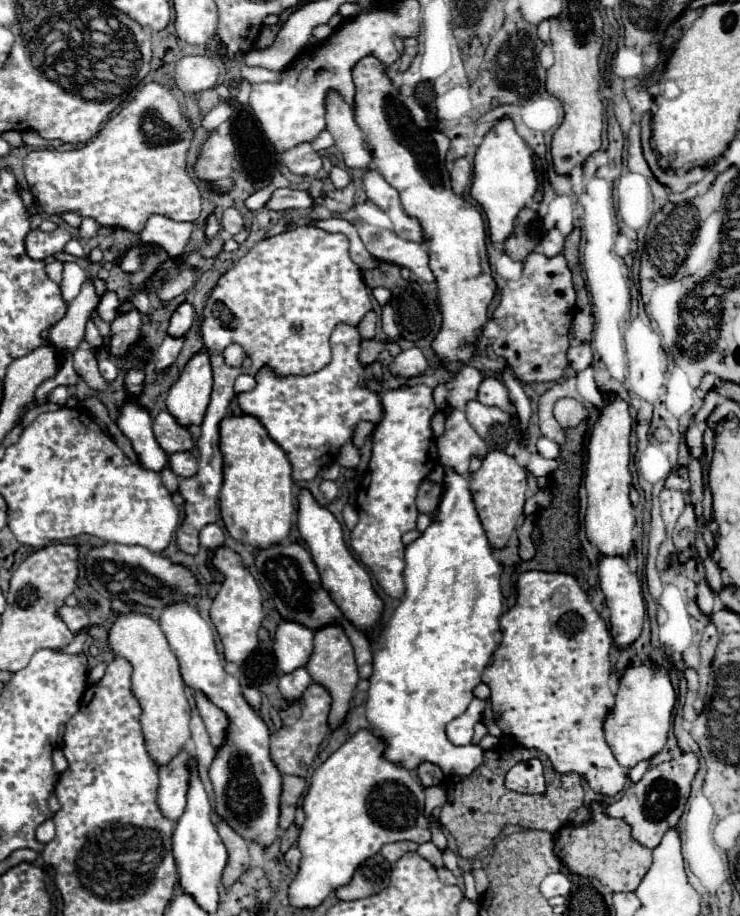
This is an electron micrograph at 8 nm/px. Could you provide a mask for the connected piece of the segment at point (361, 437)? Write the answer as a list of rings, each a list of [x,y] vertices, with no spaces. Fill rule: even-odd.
[[[363,422],[363,424],[359,424],[359,428],[355,430],[355,436],[353,436],[353,444],[357,446],[357,448],[361,448],[363,446],[363,442],[365,442],[365,438],[373,432],[373,424],[371,422]]]

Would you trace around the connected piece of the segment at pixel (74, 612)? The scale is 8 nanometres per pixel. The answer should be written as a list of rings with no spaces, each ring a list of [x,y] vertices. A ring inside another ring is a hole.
[[[63,606],[63,608],[59,610],[59,614],[61,614],[61,618],[65,620],[65,624],[71,628],[73,634],[77,634],[81,628],[89,626],[89,618],[87,618],[87,614],[85,614],[85,610],[83,610],[81,606],[77,606],[77,608]]]

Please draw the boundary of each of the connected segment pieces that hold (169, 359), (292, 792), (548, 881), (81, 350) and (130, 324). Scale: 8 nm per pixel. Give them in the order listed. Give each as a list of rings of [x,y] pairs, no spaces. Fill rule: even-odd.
[[[165,336],[163,344],[161,344],[159,350],[155,352],[155,366],[157,366],[157,372],[175,362],[175,358],[177,358],[177,354],[179,354],[183,342],[185,342],[185,336],[181,336],[181,338]]]
[[[283,776],[283,794],[281,794],[281,812],[291,812],[291,820],[295,820],[295,810],[299,798],[303,796],[307,782],[299,776]],[[287,804],[295,804],[295,808],[287,808]]]
[[[557,872],[557,874],[549,874],[543,882],[541,882],[541,892],[543,896],[547,898],[553,898],[553,896],[567,896],[571,890],[571,884],[567,880],[565,874]]]
[[[83,340],[79,344],[79,348],[73,352],[73,366],[75,372],[97,392],[103,392],[109,388],[109,382],[101,376],[99,368],[97,368],[97,356],[93,356],[91,346]]]
[[[131,310],[127,314],[117,316],[109,326],[111,334],[105,338],[105,346],[99,348],[99,354],[107,352],[115,358],[125,356],[141,338],[141,314],[137,310]]]

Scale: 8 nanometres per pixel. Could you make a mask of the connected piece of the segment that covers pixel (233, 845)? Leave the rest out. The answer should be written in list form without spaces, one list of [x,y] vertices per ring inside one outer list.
[[[221,822],[217,826],[219,836],[223,840],[223,844],[229,850],[229,860],[227,860],[227,868],[223,872],[223,884],[231,886],[235,884],[243,872],[247,872],[249,868],[249,842],[243,840],[227,822]]]

